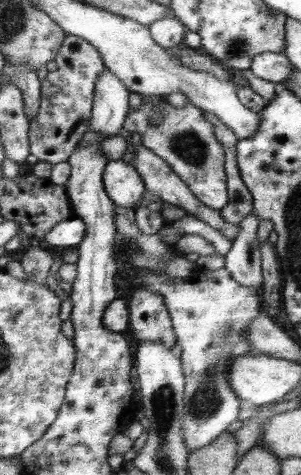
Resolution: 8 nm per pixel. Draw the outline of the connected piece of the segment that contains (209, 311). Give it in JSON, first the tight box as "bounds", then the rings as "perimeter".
{"bounds":[140,267,263,453],"perimeter":[[[223,267],[212,271],[194,271],[188,277],[172,280],[164,280],[164,278],[159,278],[157,273],[149,273],[143,277],[143,286],[140,288],[162,295],[173,322],[177,341],[170,351],[179,358],[184,376],[181,438],[186,451],[191,453],[202,446],[209,445],[211,441],[224,433],[238,416],[240,401],[230,386],[231,362],[251,352],[251,347],[247,345],[246,338],[243,338],[242,334],[246,332],[250,322],[258,317],[259,313],[263,313],[261,300],[257,297],[260,292],[257,288],[239,286],[238,282],[235,282]]]}

